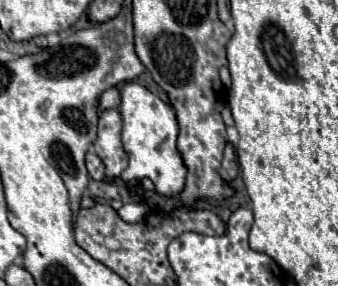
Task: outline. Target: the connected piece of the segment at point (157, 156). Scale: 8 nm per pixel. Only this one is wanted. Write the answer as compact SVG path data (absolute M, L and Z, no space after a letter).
M127 82L121 88L119 110L123 116L121 142L123 142L123 150L129 156L127 170L121 174L121 180L127 182L127 180L149 178L153 180L155 190L161 196L177 196L185 186L187 166L183 164L183 156L179 156L177 150L179 124L175 110L137 82Z

